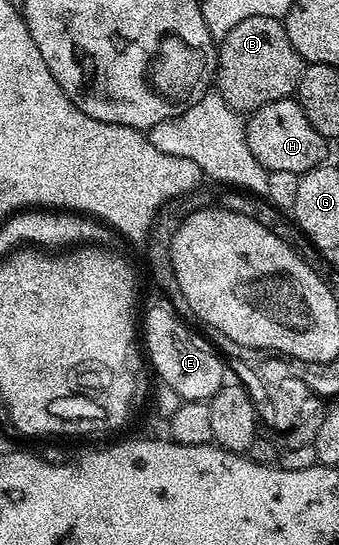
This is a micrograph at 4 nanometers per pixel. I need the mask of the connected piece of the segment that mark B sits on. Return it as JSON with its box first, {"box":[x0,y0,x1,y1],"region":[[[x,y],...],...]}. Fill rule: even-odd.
{"box":[216,16,304,114],"region":[[[249,16],[244,22],[236,22],[232,30],[217,45],[218,70],[216,73],[216,91],[219,96],[232,106],[239,114],[249,114],[268,102],[284,100],[295,95],[298,79],[304,67],[304,61],[300,54],[288,42],[286,25],[276,16]]]}

